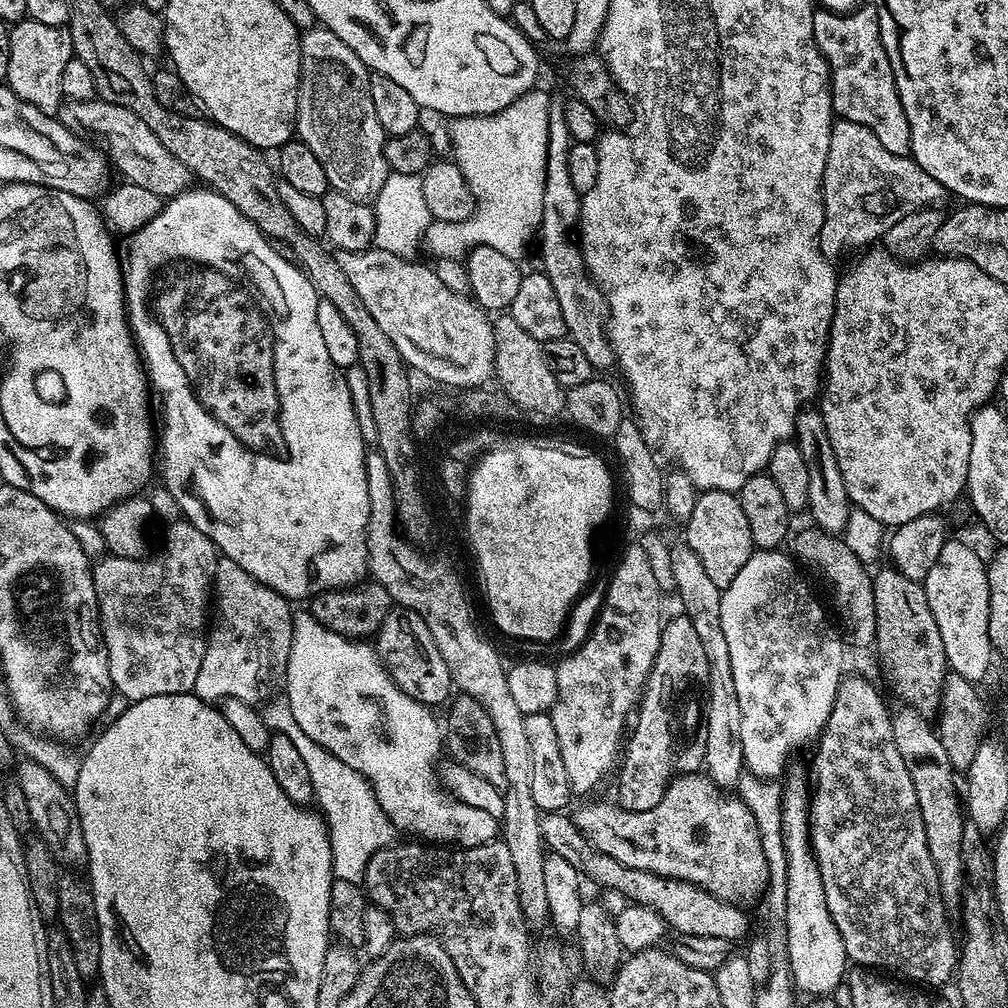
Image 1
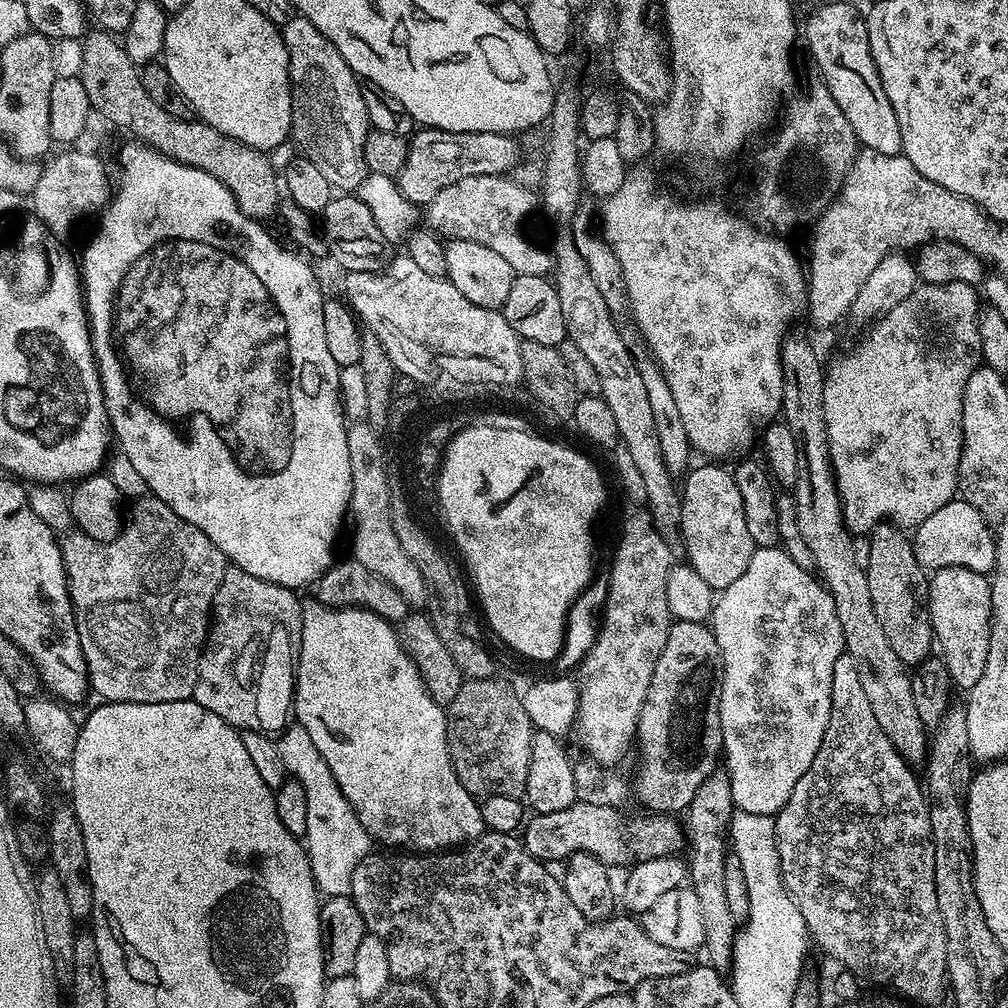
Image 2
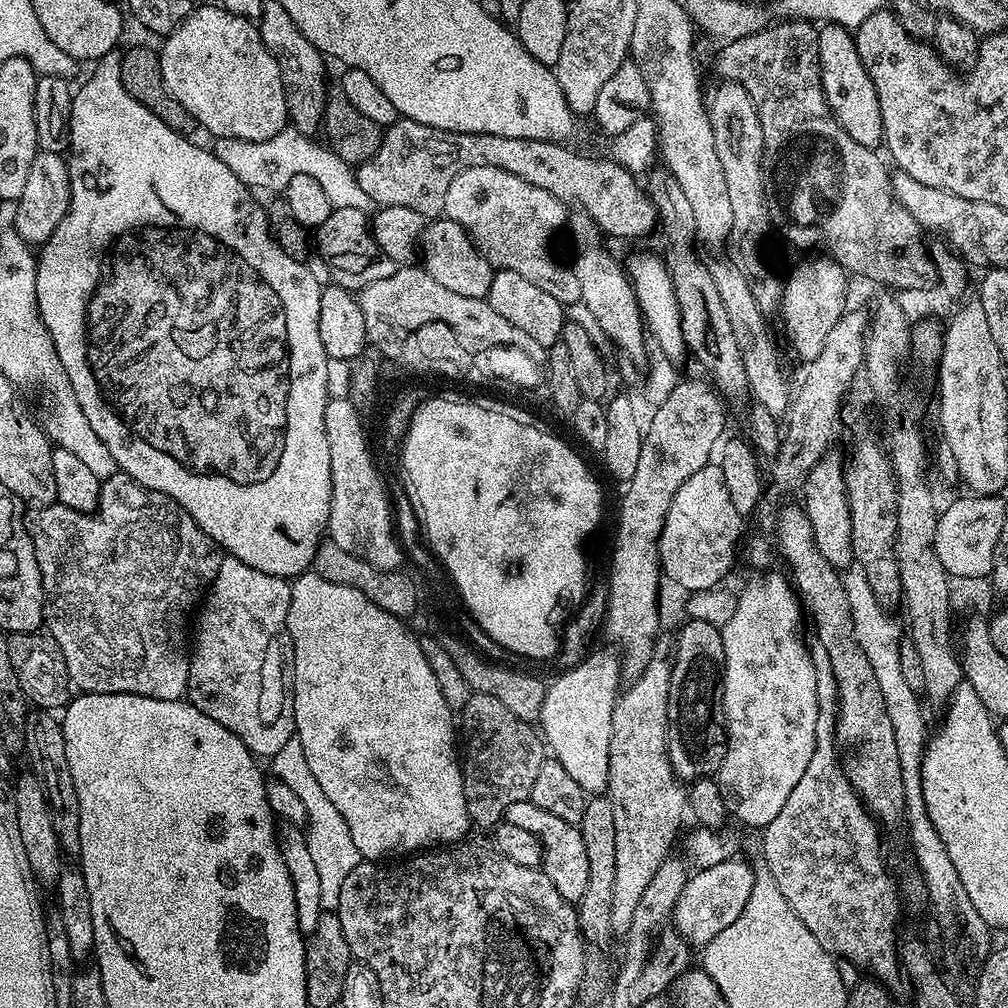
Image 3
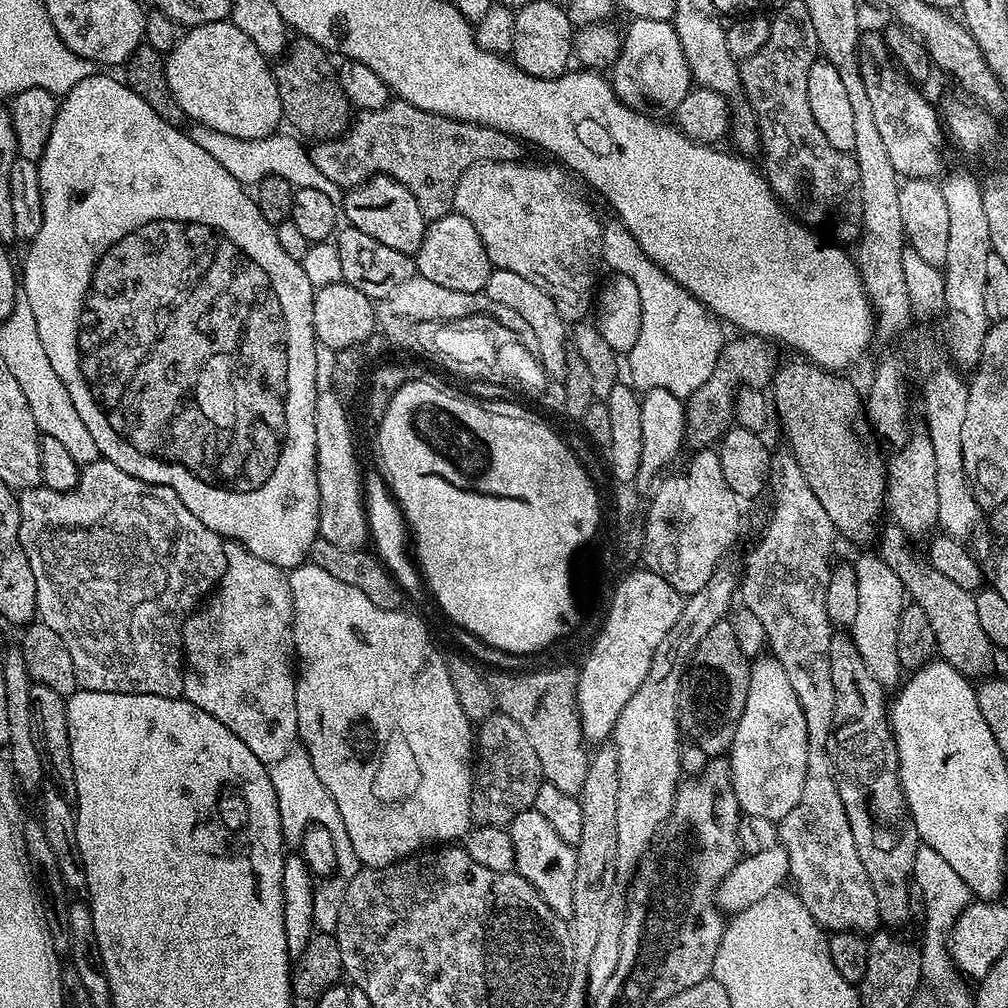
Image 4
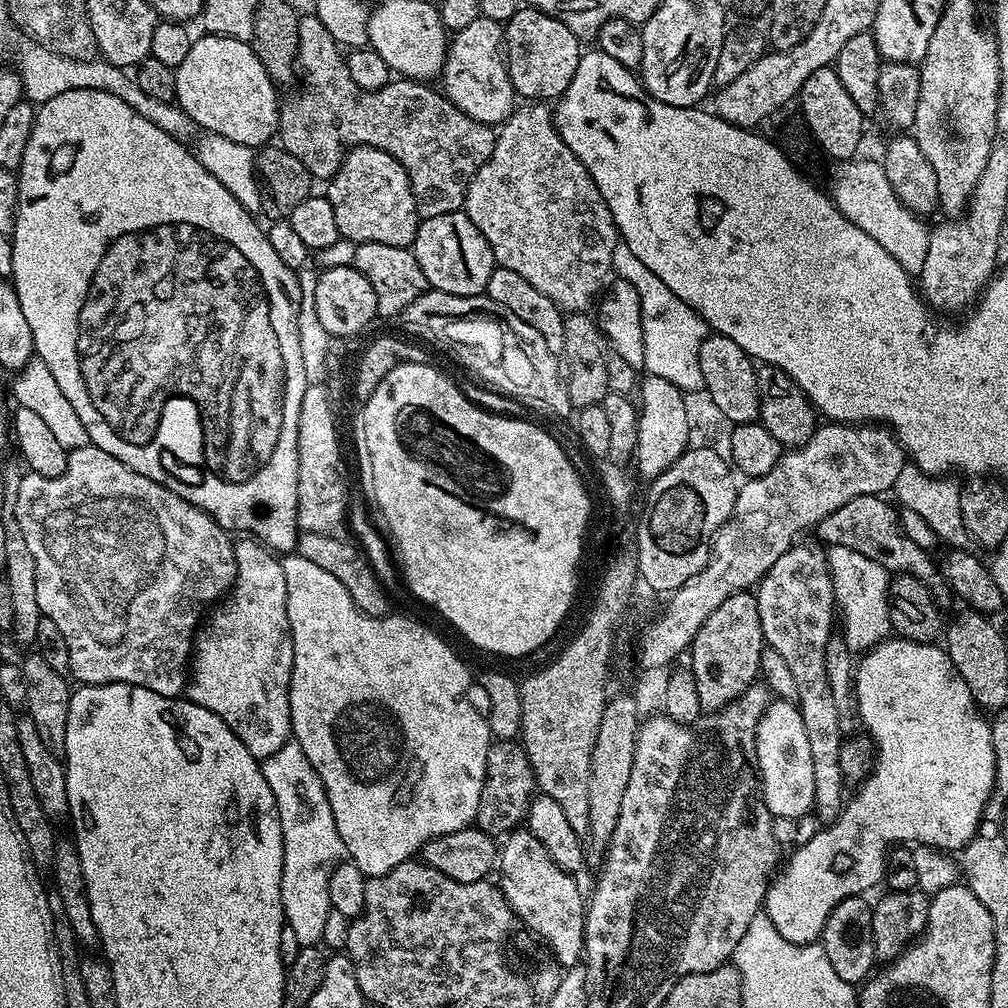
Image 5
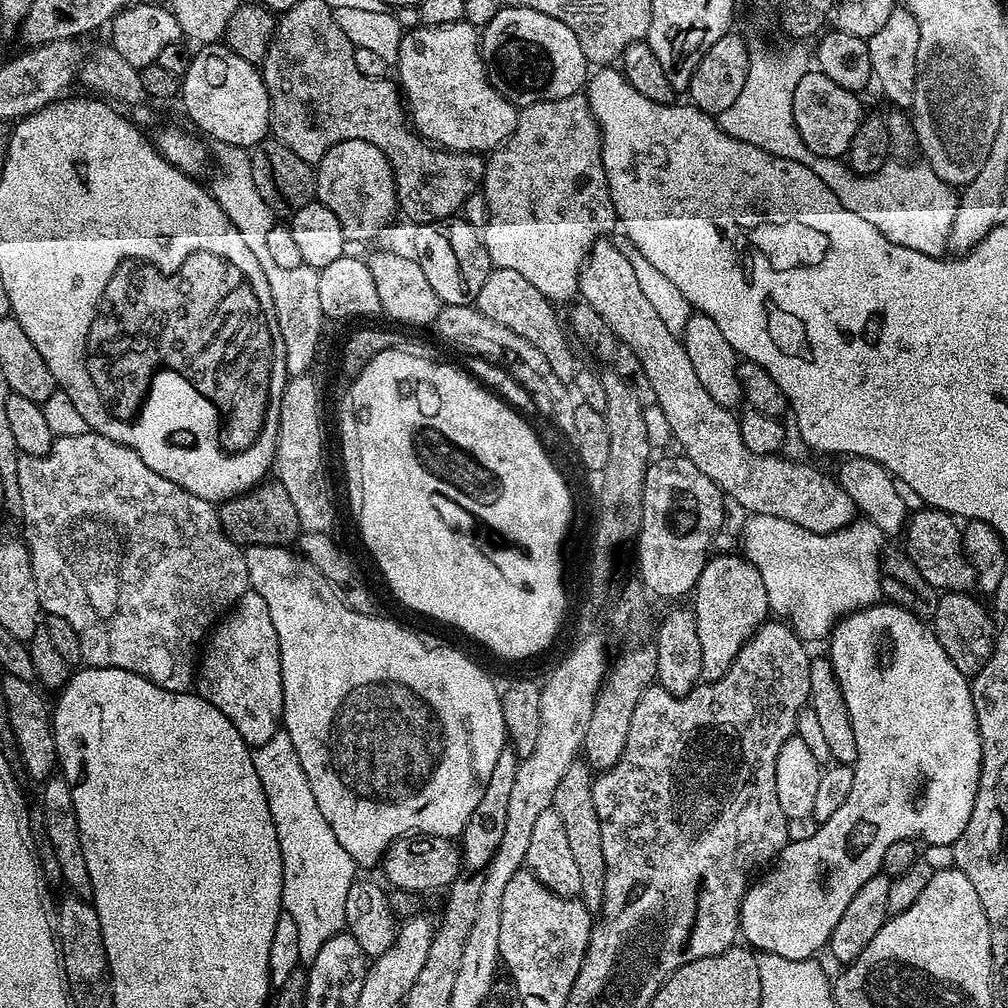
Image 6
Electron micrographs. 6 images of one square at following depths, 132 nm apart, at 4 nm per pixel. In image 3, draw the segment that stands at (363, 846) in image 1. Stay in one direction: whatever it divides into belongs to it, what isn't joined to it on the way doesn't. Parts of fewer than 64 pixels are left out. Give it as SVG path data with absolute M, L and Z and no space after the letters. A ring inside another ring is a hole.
M293 738L286 742L286 746L278 750L278 754L270 757L270 764L271 775L286 782L286 786L290 786L290 790L294 790L294 794L298 794L299 800L306 805L310 858L318 869L318 878L322 882L322 906L326 910L334 910L338 906L338 894L342 890L342 882L346 882L346 874L350 874L354 866L362 863L358 846L354 846L354 838L350 838L350 826L346 826L346 818L342 818L342 814L334 810L334 802L330 802L330 798L326 798L326 793L322 791L322 786L318 786L318 781L306 762L306 750L302 750L300 740Z

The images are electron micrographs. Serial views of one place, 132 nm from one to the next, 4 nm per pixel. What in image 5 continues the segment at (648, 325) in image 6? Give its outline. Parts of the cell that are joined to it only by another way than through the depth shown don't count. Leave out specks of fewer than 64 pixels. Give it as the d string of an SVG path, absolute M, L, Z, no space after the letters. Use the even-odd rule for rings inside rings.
M883 495L863 496L862 498L850 498L846 506L838 506L834 514L830 514L818 525L819 539L825 545L846 546L846 550L858 550L858 554L866 554L878 566L882 566L889 574L903 574L916 576L932 591L936 597L936 603L944 606L950 600L950 589L941 573L938 564L932 561L933 553L922 549L917 543L907 537L906 530L900 524L900 513L894 507L887 504Z

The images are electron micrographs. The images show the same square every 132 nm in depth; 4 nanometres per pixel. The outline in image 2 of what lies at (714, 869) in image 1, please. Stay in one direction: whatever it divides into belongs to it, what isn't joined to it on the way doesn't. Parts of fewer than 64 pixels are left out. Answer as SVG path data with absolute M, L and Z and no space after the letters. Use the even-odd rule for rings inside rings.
M577 802L571 804L566 810L558 810L554 814L536 814L532 821L525 823L522 828L522 843L524 849L532 857L541 862L552 862L552 859L567 861L575 852L589 852L598 857L603 864L615 866L628 856L628 848L634 857L645 860L655 856L675 856L679 848L685 847L686 832L679 819L668 814L652 814L644 820L632 833L628 840L620 836L624 832L624 820L615 807L605 807L599 812L594 805ZM601 814L601 816L599 816ZM528 824L528 825L527 825Z

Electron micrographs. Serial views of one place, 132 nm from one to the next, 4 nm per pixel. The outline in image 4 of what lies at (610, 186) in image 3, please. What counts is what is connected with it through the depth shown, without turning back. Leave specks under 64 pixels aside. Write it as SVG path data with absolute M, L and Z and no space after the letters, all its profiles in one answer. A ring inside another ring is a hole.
M392 98L382 110L360 112L343 136L319 141L311 153L314 166L344 190L356 188L377 174L396 180L414 194L418 210L422 210L425 221L431 222L445 216L446 201L470 166L487 160L495 164L519 161L520 148L521 141L502 130L409 108L405 100Z

